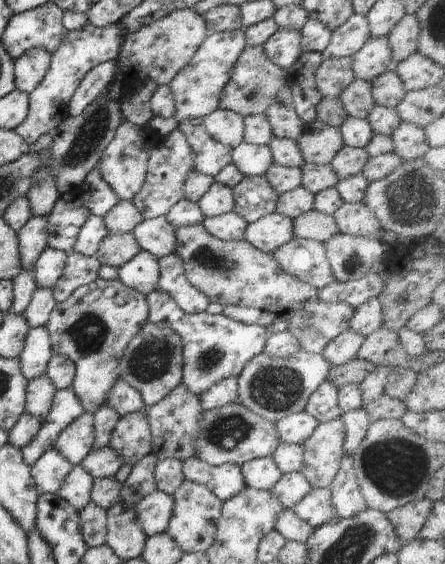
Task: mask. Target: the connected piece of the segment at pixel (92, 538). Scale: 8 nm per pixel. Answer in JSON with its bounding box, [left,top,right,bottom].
[79,501,107,547]

